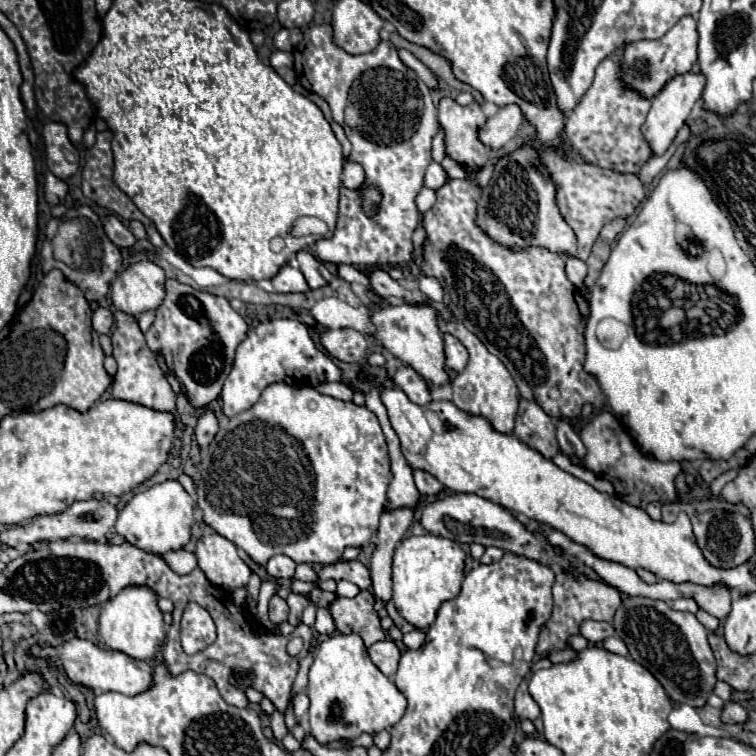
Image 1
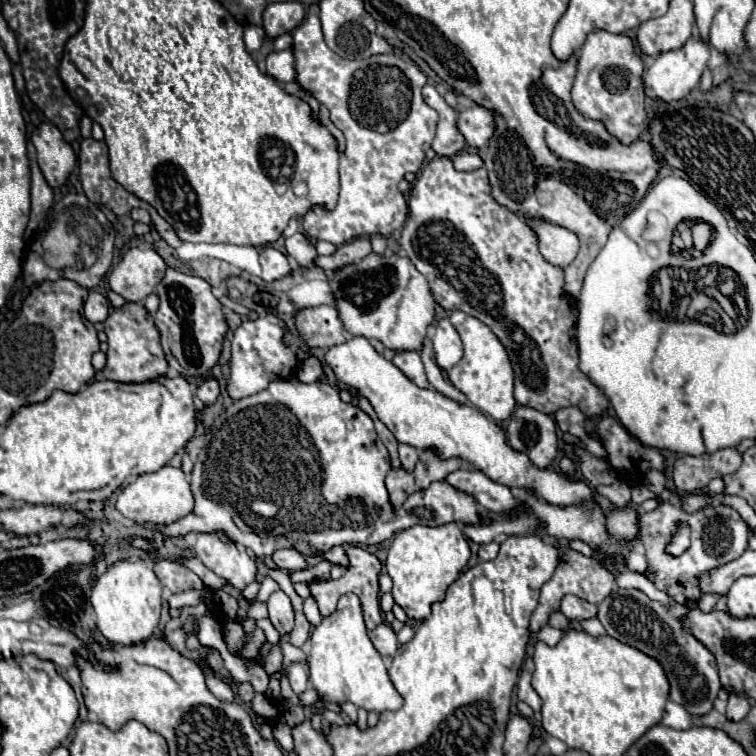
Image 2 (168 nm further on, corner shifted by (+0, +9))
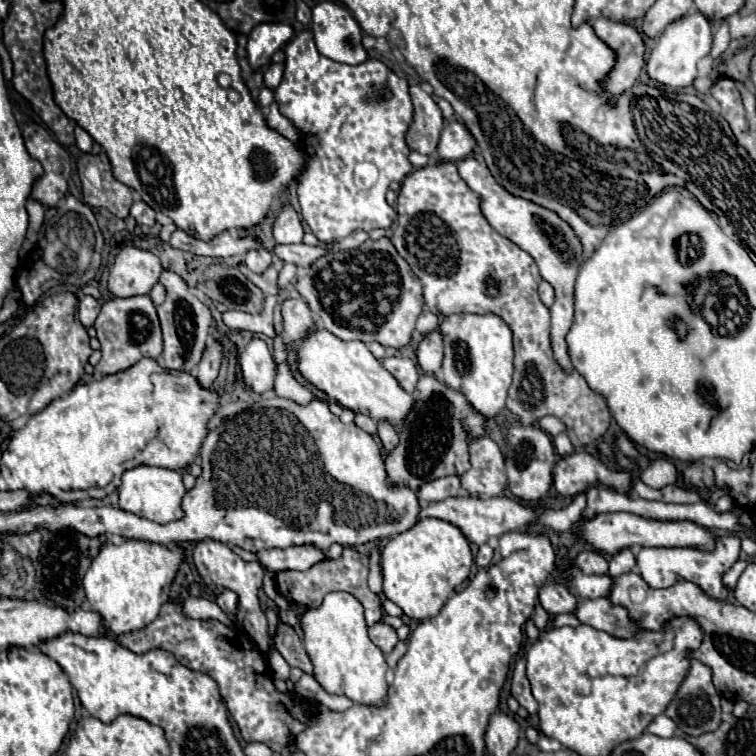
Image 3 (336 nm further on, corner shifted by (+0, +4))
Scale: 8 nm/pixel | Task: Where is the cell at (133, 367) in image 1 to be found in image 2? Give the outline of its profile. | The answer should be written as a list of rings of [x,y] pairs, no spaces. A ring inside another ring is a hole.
[[[128,303],[124,309],[114,309],[104,321],[104,331],[108,335],[108,363],[102,371],[106,379],[118,383],[148,383],[166,377],[168,363],[160,347],[160,335],[144,307]]]

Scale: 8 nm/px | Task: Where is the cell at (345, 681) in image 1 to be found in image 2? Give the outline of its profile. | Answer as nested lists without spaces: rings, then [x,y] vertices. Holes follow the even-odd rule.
[[[342,595],[338,601],[338,609],[330,617],[324,617],[318,627],[314,627],[314,631],[310,635],[308,665],[310,665],[310,683],[318,691],[318,697],[322,703],[326,703],[326,701],[346,703],[346,701],[350,701],[350,703],[354,703],[366,711],[376,711],[376,713],[396,711],[402,707],[404,699],[396,691],[396,687],[392,685],[388,671],[386,671],[386,665],[384,665],[380,653],[374,649],[368,633],[366,633],[362,611],[360,611],[360,601],[356,595]]]

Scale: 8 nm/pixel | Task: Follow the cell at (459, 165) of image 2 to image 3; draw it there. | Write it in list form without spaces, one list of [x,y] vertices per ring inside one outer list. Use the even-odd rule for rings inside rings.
[[[468,156],[468,158],[460,160],[456,168],[458,168],[458,174],[462,176],[462,180],[468,184],[468,188],[480,196],[480,210],[482,210],[482,216],[488,220],[488,224],[496,232],[500,232],[502,236],[506,236],[508,240],[518,244],[524,252],[528,252],[536,260],[542,278],[548,280],[554,286],[555,301],[550,308],[550,314],[552,314],[550,344],[552,344],[556,364],[564,372],[572,372],[572,364],[568,360],[568,350],[566,350],[564,336],[568,334],[568,328],[572,326],[572,318],[574,318],[572,288],[574,288],[578,264],[582,262],[580,238],[574,234],[574,230],[556,212],[504,190],[494,180],[494,176],[486,168],[486,164],[478,162],[474,156]]]

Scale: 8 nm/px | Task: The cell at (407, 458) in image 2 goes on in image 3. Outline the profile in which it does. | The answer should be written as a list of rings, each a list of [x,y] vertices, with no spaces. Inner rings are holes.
[[[376,420],[376,426],[378,426],[378,438],[380,438],[384,450],[390,452],[396,446],[396,430],[386,420]]]

